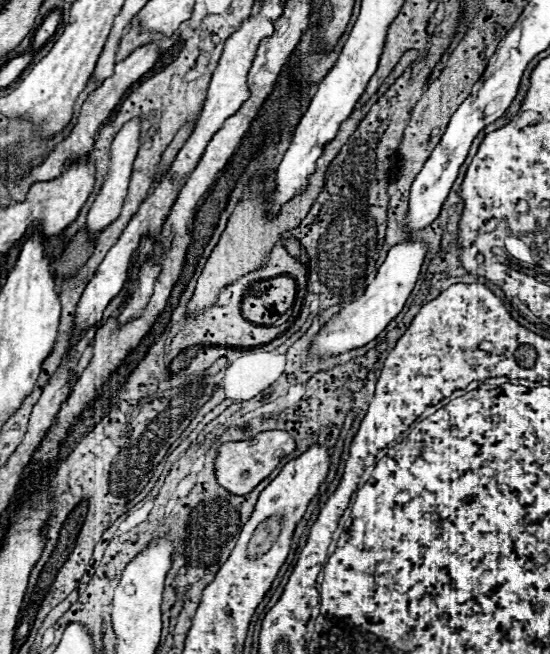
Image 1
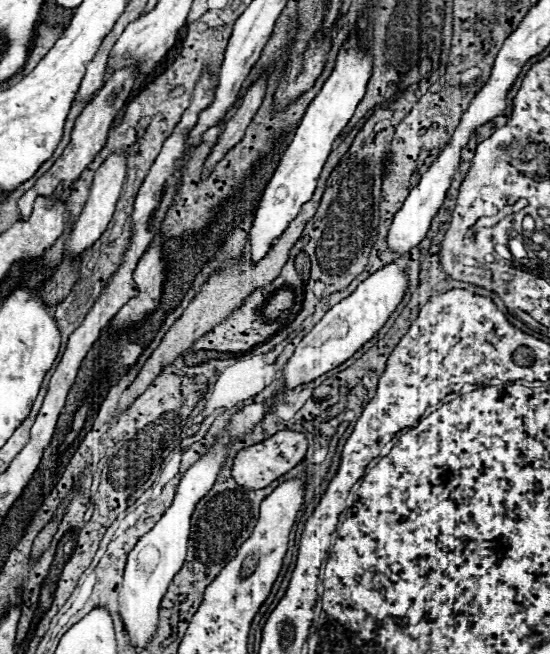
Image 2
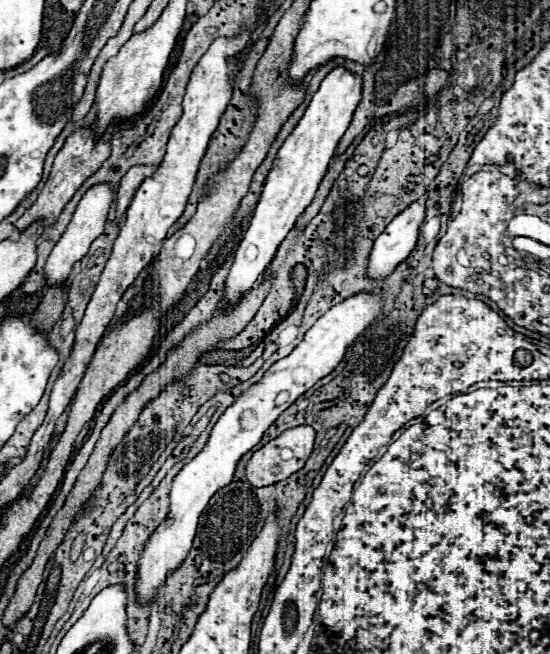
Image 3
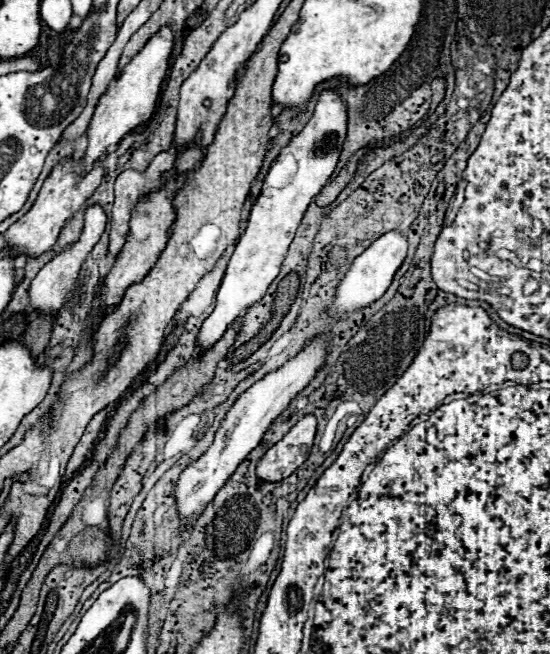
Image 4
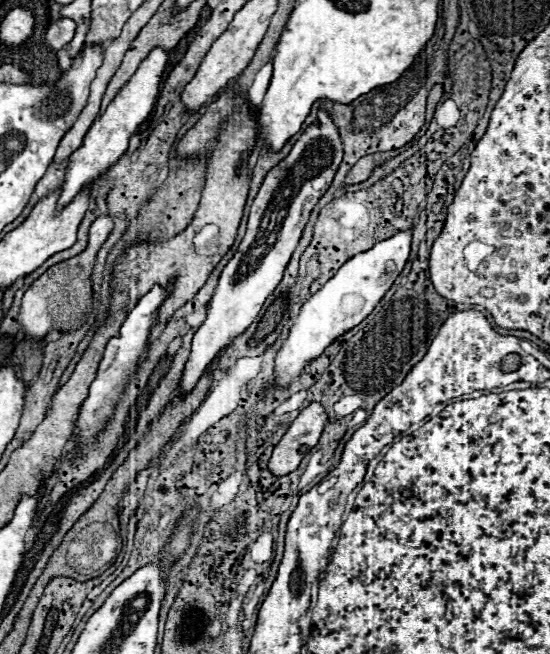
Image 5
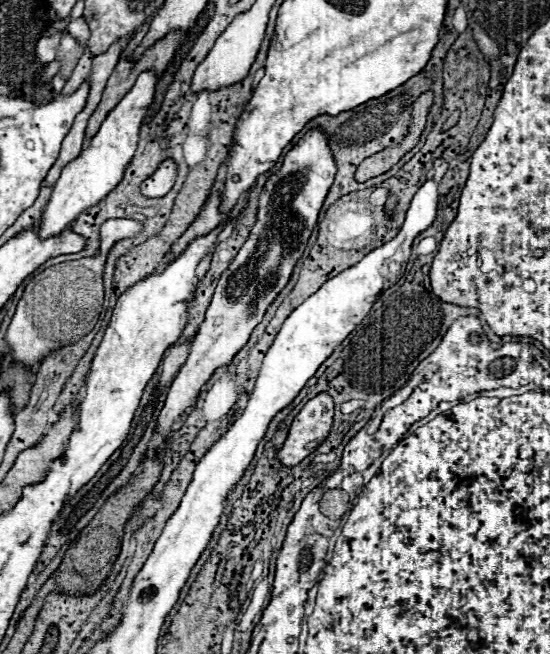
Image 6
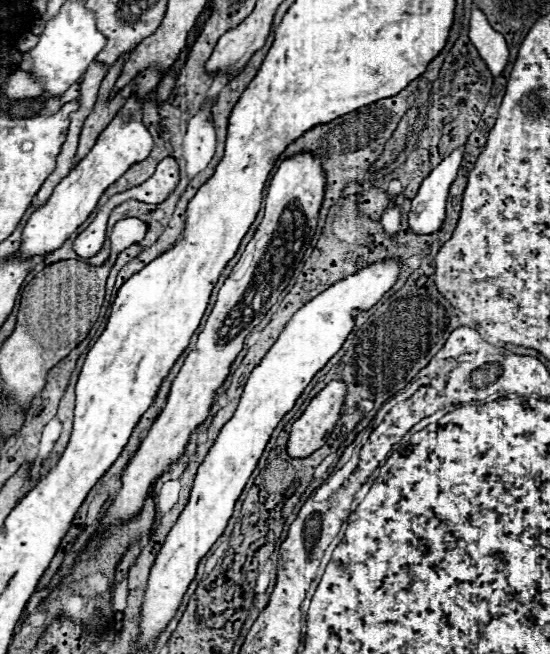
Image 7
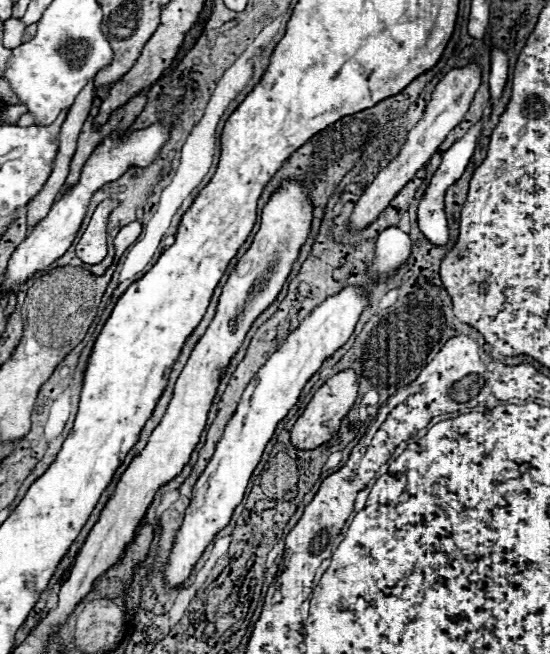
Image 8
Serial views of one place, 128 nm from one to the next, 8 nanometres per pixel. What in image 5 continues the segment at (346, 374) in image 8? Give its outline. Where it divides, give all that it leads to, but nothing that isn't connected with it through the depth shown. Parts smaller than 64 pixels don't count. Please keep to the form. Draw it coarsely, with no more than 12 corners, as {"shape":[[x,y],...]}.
{"shape":[[306,406],[274,446],[268,470],[286,476],[318,444],[328,414]]}

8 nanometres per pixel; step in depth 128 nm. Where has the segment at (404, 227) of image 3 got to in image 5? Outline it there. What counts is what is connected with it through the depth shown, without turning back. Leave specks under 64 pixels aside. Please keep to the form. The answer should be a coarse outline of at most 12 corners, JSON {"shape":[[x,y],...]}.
{"shape":[[410,240],[352,256],[302,308],[274,386],[358,326],[390,290]]}

